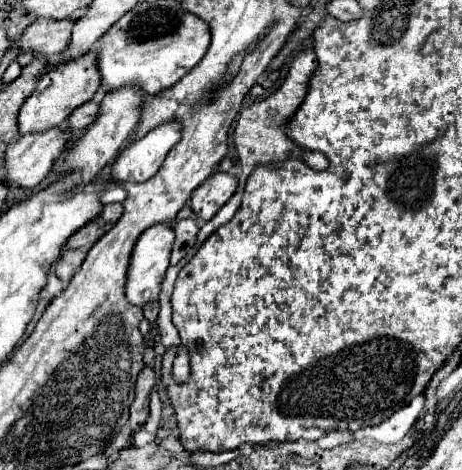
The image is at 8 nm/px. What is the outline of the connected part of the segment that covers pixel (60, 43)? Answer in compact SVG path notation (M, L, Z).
M76 17L32 23L20 39L20 49L32 49L48 59L58 57L68 47L68 37L72 35L72 21L76 21Z

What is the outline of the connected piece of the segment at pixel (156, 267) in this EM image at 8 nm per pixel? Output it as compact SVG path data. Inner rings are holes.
M158 223L150 229L146 229L140 239L136 241L136 247L132 251L132 259L130 259L130 269L128 269L128 281L126 281L126 297L132 305L140 305L144 307L150 301L156 301L160 295L160 287L166 275L166 269L170 265L170 251L172 251L172 241L174 241L174 233L172 233L172 225L168 223Z

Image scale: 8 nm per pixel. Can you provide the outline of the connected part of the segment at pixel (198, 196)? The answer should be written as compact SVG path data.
M216 171L192 193L190 199L192 211L196 213L196 217L210 221L220 211L220 207L234 195L236 187L238 187L236 175Z

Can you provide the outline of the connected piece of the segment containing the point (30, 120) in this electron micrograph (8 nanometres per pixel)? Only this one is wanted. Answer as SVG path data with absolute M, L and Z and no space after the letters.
M90 49L88 55L78 57L76 61L64 61L56 65L56 69L50 69L42 77L42 81L48 81L48 87L36 89L20 109L20 115L18 115L20 135L46 131L50 127L62 125L76 107L80 107L82 103L94 97L94 93L100 89L100 73L96 73L96 49Z

